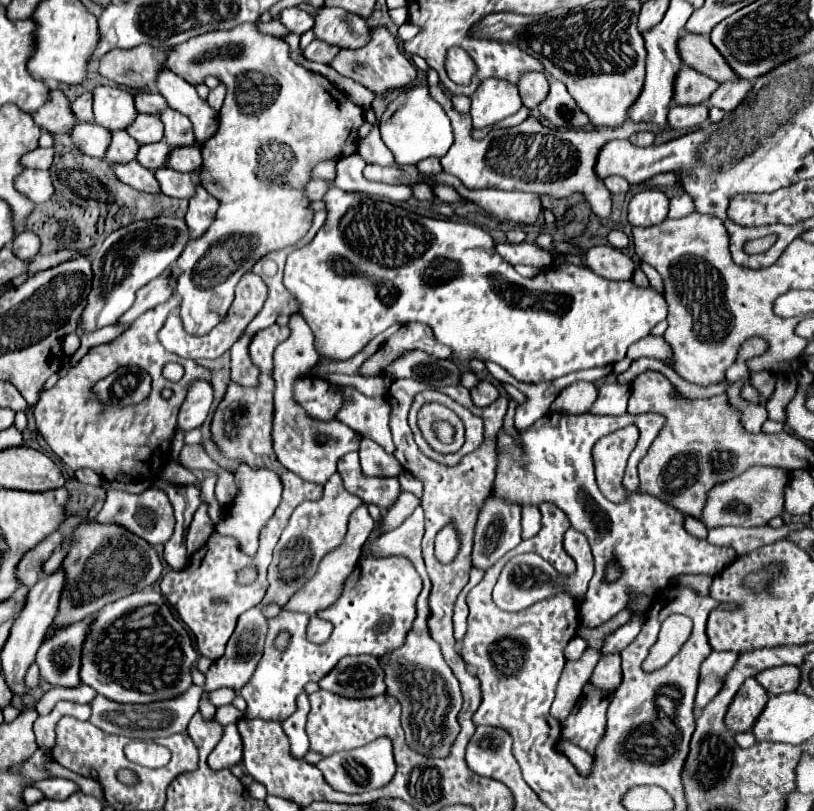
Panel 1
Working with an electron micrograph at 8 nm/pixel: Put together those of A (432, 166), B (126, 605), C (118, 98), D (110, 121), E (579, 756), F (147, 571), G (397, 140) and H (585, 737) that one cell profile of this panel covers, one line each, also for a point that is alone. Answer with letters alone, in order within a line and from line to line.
A
B
C D
E
F
G
H

